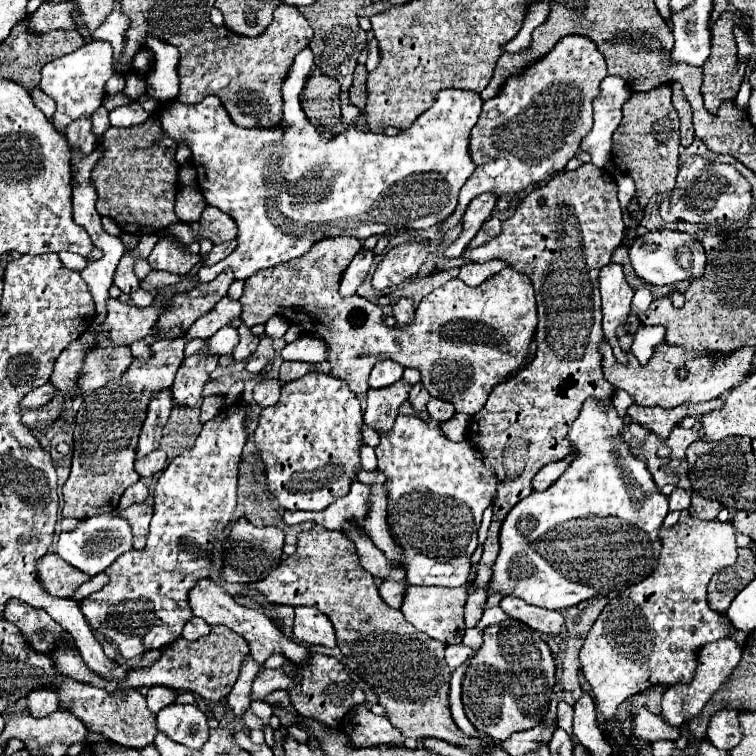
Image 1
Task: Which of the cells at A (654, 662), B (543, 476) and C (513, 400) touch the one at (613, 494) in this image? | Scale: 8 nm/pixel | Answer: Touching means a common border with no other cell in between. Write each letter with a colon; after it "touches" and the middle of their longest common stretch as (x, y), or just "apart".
A: touches (654, 568)
B: touches (555, 479)
C: touches (498, 540)

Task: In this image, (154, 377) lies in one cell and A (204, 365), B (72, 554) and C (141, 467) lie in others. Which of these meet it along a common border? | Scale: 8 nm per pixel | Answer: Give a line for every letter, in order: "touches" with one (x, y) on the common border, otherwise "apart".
A: touches (175, 373)
B: touches (98, 513)
C: touches (134, 469)

